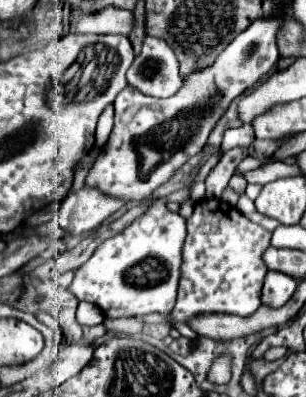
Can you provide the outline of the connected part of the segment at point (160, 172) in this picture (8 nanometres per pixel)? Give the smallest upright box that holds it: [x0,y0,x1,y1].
[87,18,281,202]

